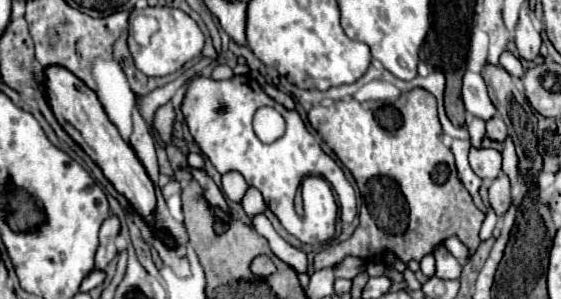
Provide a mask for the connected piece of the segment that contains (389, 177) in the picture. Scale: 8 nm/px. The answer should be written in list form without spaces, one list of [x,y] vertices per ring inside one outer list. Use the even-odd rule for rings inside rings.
[[[412,89],[406,95],[398,97],[394,103],[380,103],[380,101],[360,103],[356,99],[350,99],[350,101],[336,101],[330,107],[316,105],[308,111],[308,121],[316,129],[316,133],[322,137],[322,141],[342,161],[342,165],[352,167],[350,173],[356,179],[356,185],[368,187],[362,193],[368,213],[360,213],[358,229],[348,241],[334,243],[330,247],[320,249],[312,261],[314,269],[336,267],[348,255],[358,257],[364,263],[372,263],[372,261],[378,261],[386,251],[392,251],[400,261],[408,263],[410,259],[422,259],[424,255],[432,253],[444,239],[452,235],[456,235],[470,249],[476,249],[480,245],[480,239],[476,239],[476,229],[480,233],[484,213],[478,209],[478,215],[476,215],[476,205],[470,199],[470,193],[466,191],[466,187],[462,187],[462,181],[456,179],[454,155],[442,143],[442,127],[440,127],[438,113],[436,113],[436,99],[426,89]],[[354,133],[366,133],[366,135],[372,133],[376,139],[370,139],[374,143],[368,145],[366,141],[362,143],[360,135],[356,137]],[[400,191],[404,195],[404,203],[408,209],[406,219],[402,219]]]

